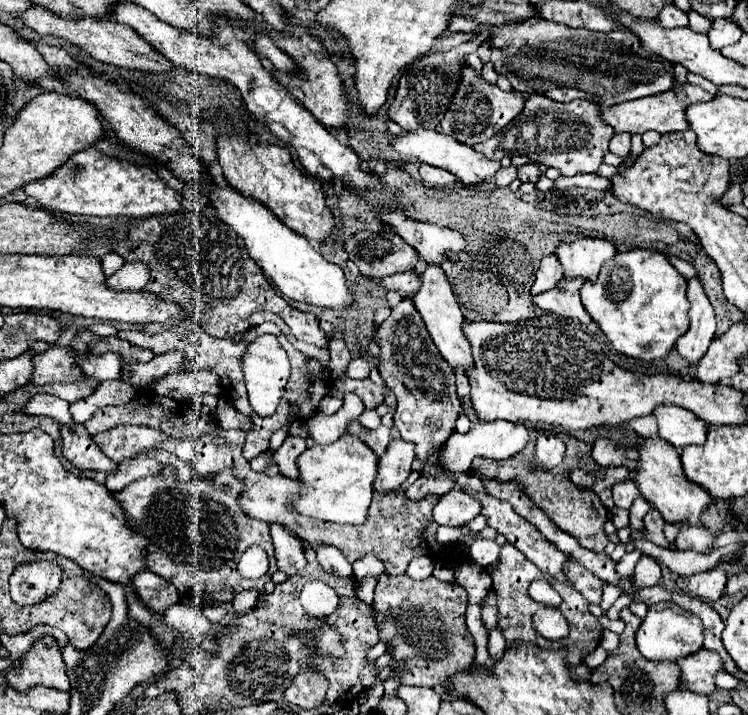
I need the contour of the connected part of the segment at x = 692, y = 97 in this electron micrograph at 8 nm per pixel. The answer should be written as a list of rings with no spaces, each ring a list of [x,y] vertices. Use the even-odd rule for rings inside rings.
[[[685,84],[685,86],[675,86],[667,92],[655,94],[655,96],[647,96],[647,98],[639,98],[639,100],[631,100],[631,102],[623,102],[617,104],[615,108],[603,110],[603,120],[615,130],[615,134],[621,132],[629,132],[629,134],[643,134],[647,130],[655,130],[659,134],[671,134],[671,132],[683,132],[689,128],[687,118],[685,118],[685,110],[687,106],[695,104],[695,102],[707,102],[713,100],[717,94],[709,94],[707,90],[703,90],[701,86],[693,86],[693,84]]]

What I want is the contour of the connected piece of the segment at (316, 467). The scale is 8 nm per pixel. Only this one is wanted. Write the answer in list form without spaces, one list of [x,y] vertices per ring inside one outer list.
[[[343,434],[329,446],[311,446],[299,460],[299,498],[295,510],[305,516],[333,524],[363,524],[373,496],[373,480],[377,474],[377,456],[355,436]]]

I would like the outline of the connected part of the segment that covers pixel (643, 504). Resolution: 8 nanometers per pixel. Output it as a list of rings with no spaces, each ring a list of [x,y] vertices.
[[[641,496],[635,498],[633,506],[629,508],[631,512],[631,528],[635,528],[635,532],[643,532],[645,526],[643,526],[643,516],[647,514],[647,510],[651,508],[651,504],[647,500],[643,500]]]

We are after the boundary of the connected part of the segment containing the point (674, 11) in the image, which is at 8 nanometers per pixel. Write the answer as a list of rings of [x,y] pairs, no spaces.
[[[671,4],[671,6],[665,6],[665,8],[661,10],[659,22],[663,24],[663,28],[679,28],[679,26],[687,26],[687,24],[689,24],[687,14],[681,12],[679,8],[675,8],[673,4]]]

